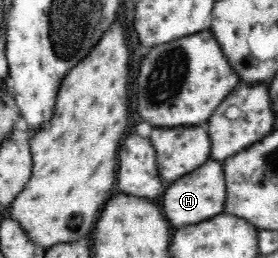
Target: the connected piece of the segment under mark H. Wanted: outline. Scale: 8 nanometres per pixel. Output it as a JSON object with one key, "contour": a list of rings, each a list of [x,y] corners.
{"contour":[[[212,158],[208,159],[202,168],[172,182],[162,200],[162,208],[166,210],[166,218],[170,218],[172,226],[188,226],[204,222],[206,218],[225,212],[224,204],[226,204],[226,184],[224,184],[222,160],[218,162]]]}

